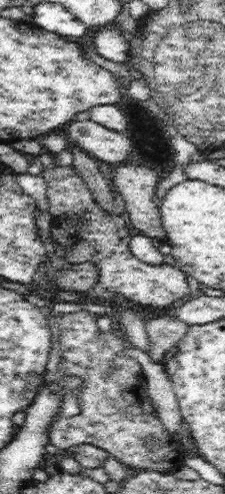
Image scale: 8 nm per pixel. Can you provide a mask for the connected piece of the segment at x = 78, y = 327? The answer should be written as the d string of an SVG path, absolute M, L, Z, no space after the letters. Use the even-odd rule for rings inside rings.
M87 311L64 314L58 319L61 360L59 370L82 378L78 394L80 414L57 421L48 430L50 443L63 451L70 446L93 444L116 457L126 467L173 473L182 463L187 449L174 432L162 427L155 406L148 396L141 364L128 357L127 341L113 331L100 331L97 320ZM152 437L154 444L148 438Z

